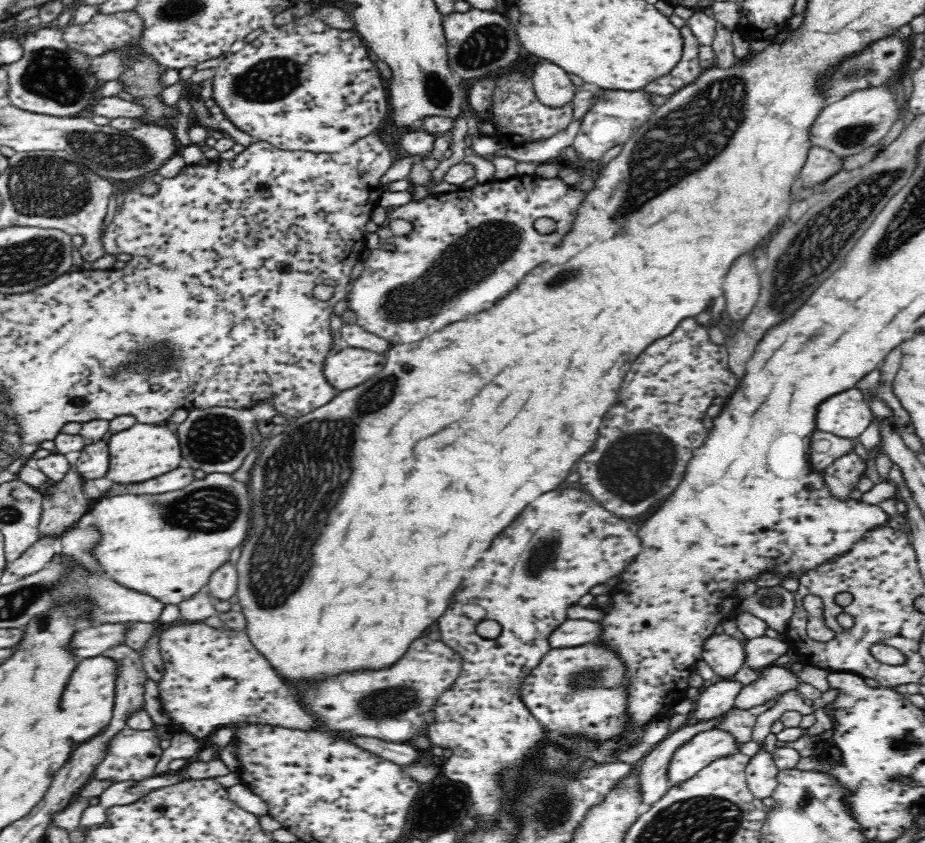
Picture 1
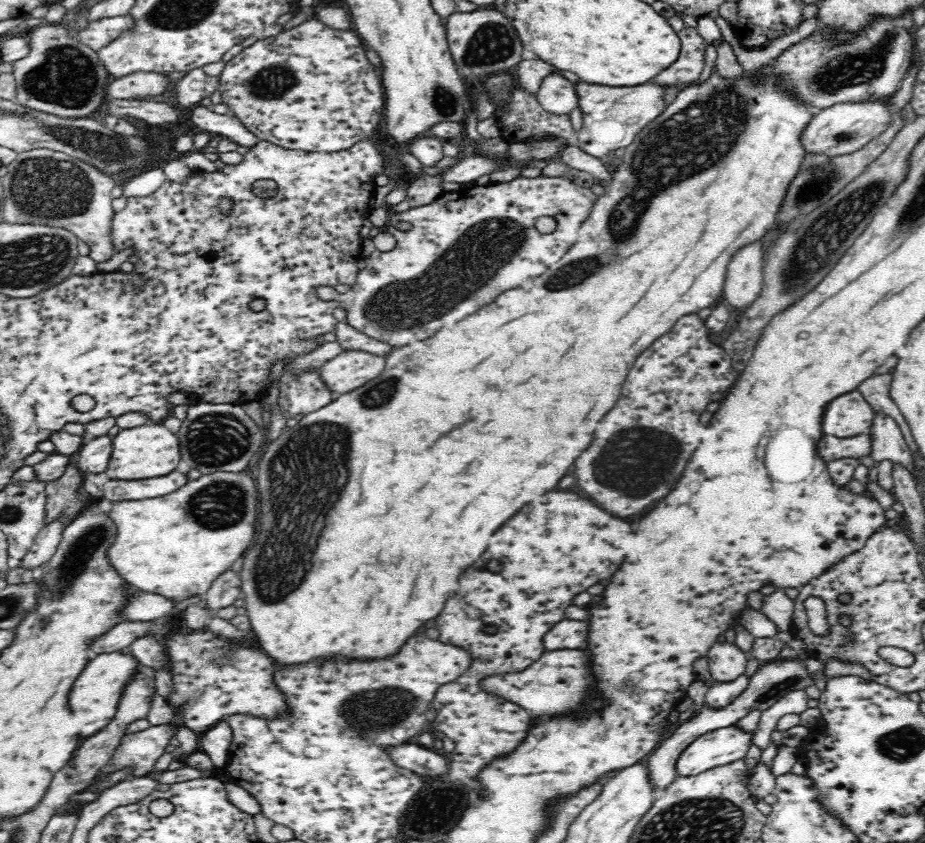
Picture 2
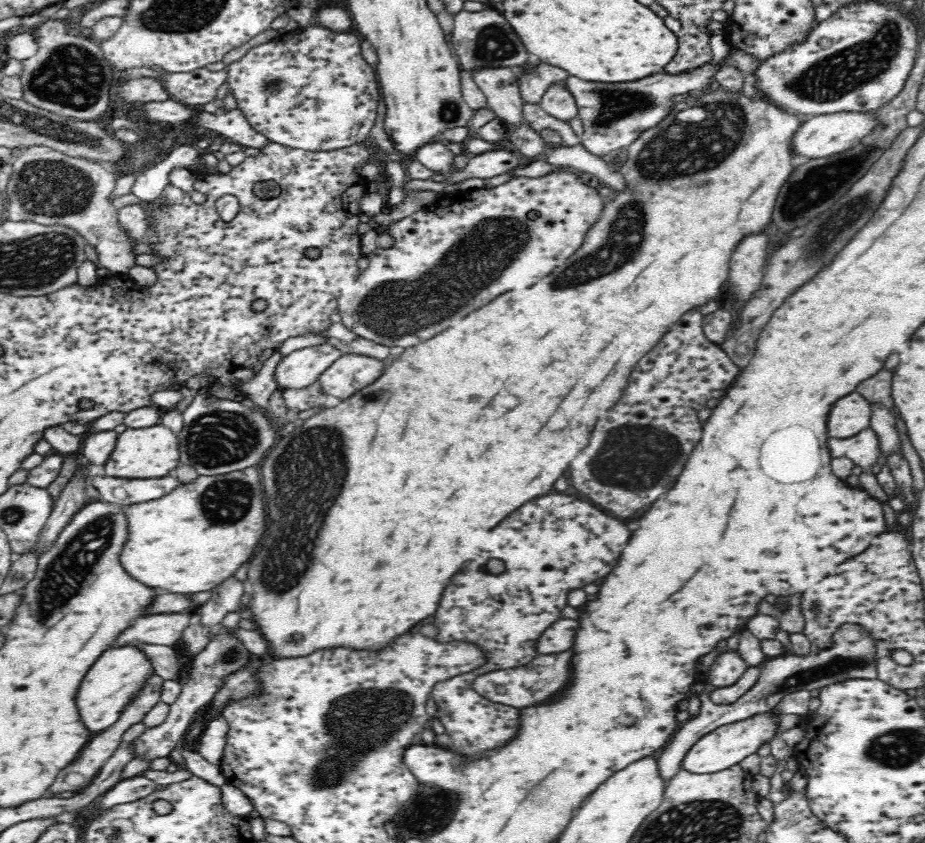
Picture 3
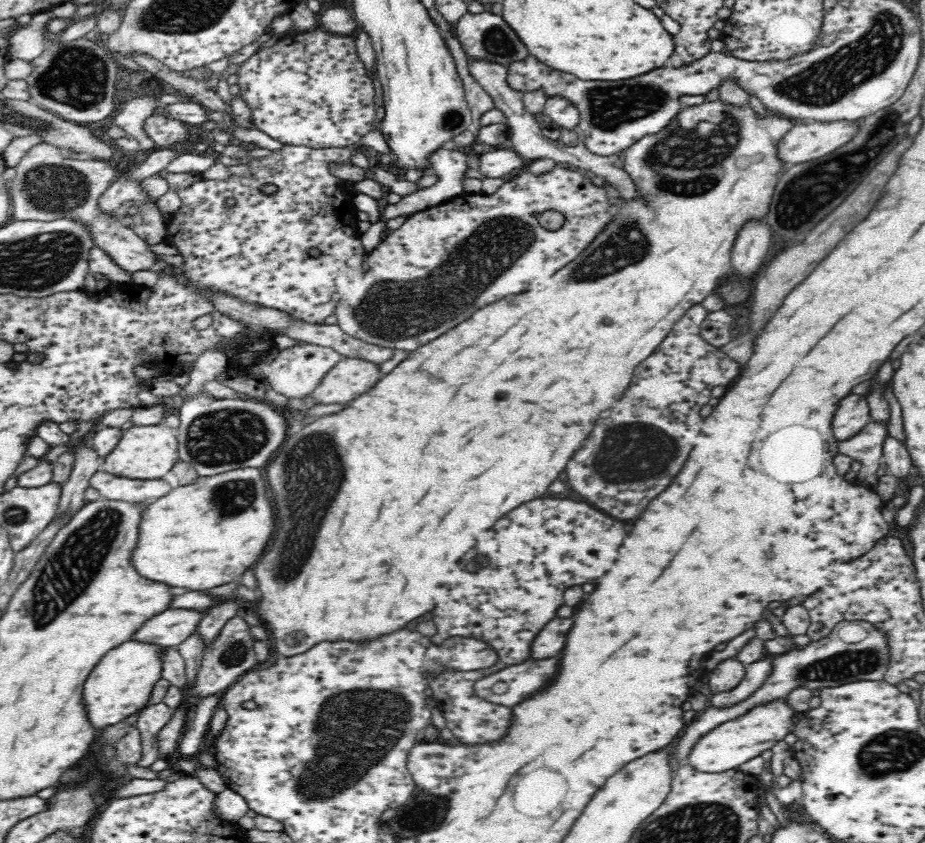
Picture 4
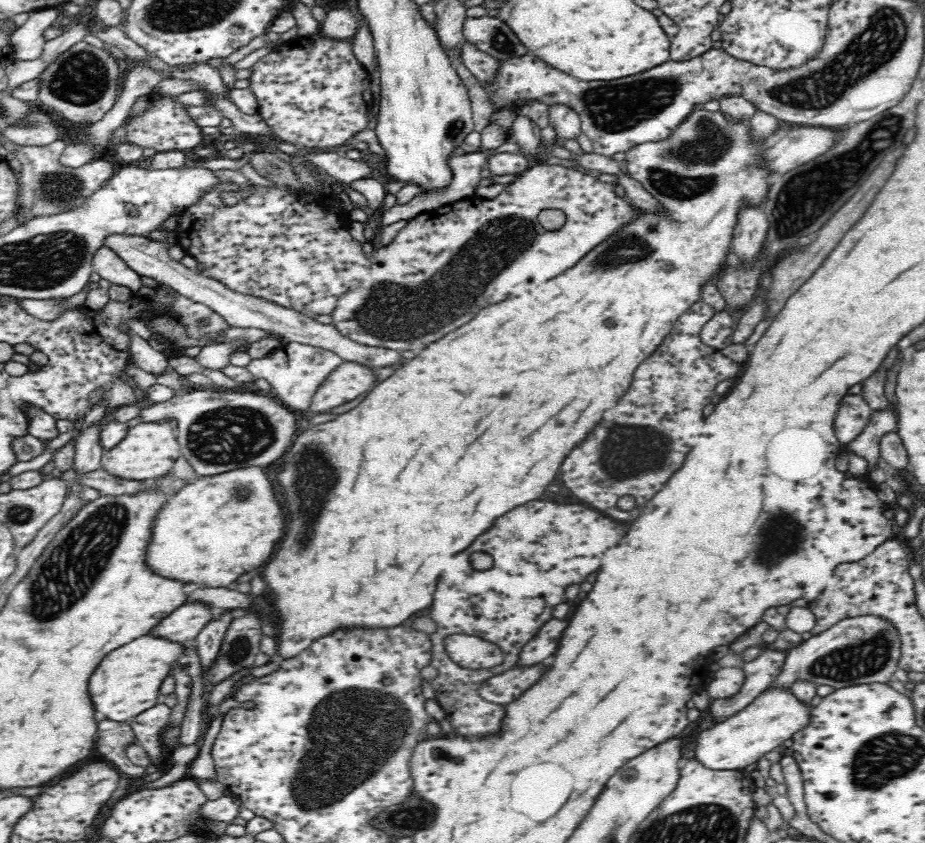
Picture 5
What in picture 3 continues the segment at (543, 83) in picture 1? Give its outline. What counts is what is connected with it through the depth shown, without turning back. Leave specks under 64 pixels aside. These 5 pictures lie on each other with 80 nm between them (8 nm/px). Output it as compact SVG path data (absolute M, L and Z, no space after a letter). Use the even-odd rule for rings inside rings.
M562 81L552 84L546 90L540 105L550 116L556 117L562 122L569 123L579 114L572 93L564 87Z

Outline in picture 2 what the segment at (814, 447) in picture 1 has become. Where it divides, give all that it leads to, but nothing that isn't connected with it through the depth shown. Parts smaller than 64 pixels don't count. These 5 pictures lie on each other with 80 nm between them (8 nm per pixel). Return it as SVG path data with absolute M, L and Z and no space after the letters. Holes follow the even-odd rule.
M862 433L851 437L837 437L822 435L817 451L826 462L842 458L854 458L861 462L862 458L870 458L872 452L872 436L870 433Z

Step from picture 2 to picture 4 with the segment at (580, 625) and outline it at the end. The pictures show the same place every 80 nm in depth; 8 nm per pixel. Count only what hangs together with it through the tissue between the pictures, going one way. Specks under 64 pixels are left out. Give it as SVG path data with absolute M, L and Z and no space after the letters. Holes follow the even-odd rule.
M553 618L544 626L543 630L540 630L536 639L532 640L528 658L542 660L542 658L552 658L558 652L562 652L564 644L566 644L568 628L572 628L570 618Z

